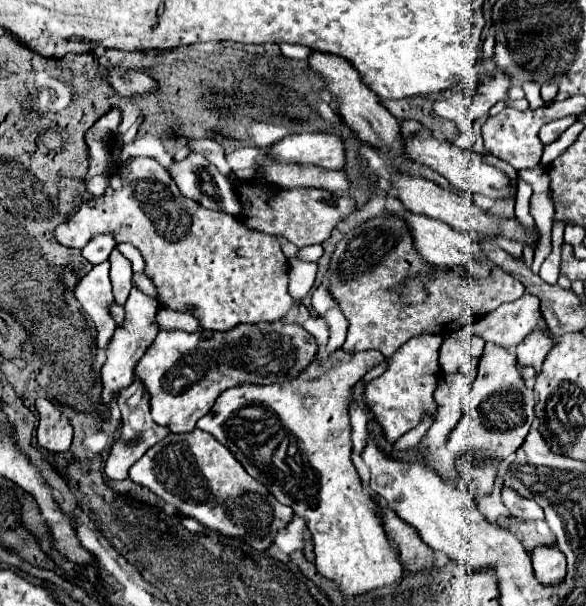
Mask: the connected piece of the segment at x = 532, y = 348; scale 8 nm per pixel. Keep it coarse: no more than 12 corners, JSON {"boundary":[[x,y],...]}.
{"boundary":[[535,331],[517,347],[521,367],[539,373],[553,341]]}

